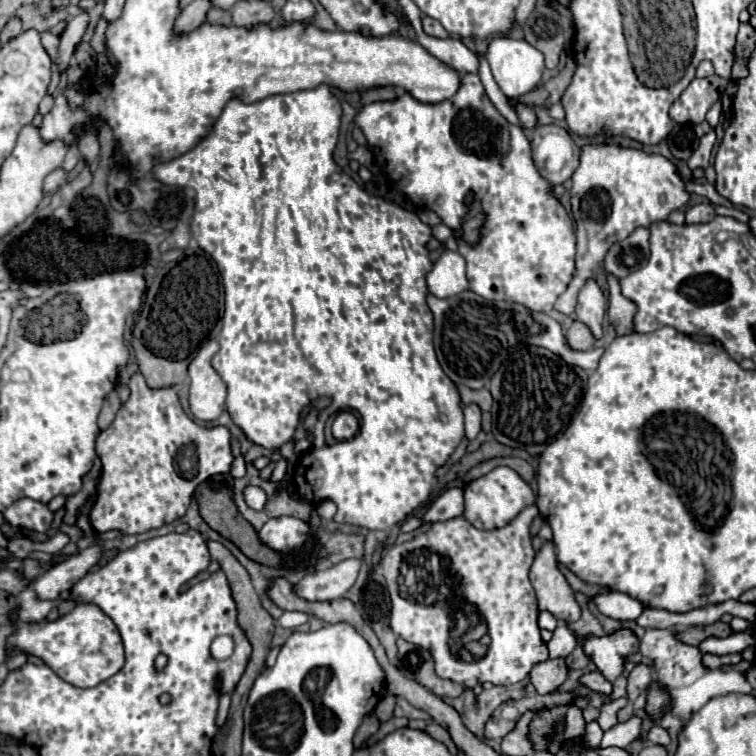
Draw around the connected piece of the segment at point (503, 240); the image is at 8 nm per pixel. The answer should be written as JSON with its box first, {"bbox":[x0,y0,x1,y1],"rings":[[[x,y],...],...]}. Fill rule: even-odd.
{"bbox":[356,74,576,318],"rings":[[[464,74],[460,90],[440,104],[422,104],[410,94],[404,94],[396,102],[368,104],[356,114],[356,124],[362,128],[376,160],[396,188],[416,204],[434,210],[454,232],[460,230],[460,218],[468,212],[464,196],[472,190],[482,202],[488,216],[482,242],[476,248],[460,242],[460,254],[468,262],[470,290],[488,300],[516,302],[552,318],[555,301],[566,290],[576,269],[574,224],[564,206],[548,192],[550,184],[538,174],[524,132],[518,126],[508,124],[492,106],[478,74]]]}

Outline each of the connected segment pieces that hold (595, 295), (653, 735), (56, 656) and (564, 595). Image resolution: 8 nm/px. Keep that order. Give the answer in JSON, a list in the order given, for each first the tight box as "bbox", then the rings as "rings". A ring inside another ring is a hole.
[{"bbox":[576,280,608,338],"rings":[[[588,280],[588,284],[582,288],[578,296],[576,314],[578,314],[578,320],[592,330],[594,338],[602,338],[602,332],[604,332],[602,322],[606,318],[606,312],[608,312],[608,300],[604,292],[594,280]]]},{"bbox":[648,724,670,746],"rings":[[[654,724],[648,732],[648,740],[652,744],[662,744],[662,746],[668,746],[670,744],[670,734],[666,730],[662,730],[660,724]]]},{"bbox":[8,604,124,688],"rings":[[[78,604],[70,614],[52,622],[44,620],[38,624],[26,624],[18,620],[18,630],[8,640],[8,646],[16,648],[12,654],[24,650],[40,656],[62,680],[78,688],[98,686],[114,676],[124,664],[124,648],[116,624],[92,604]]]},{"bbox":[530,540,580,622],"rings":[[[548,540],[548,542],[542,544],[542,548],[536,554],[534,564],[530,568],[530,582],[532,582],[534,590],[536,590],[540,610],[550,610],[562,622],[576,622],[580,618],[580,604],[574,598],[574,590],[572,590],[572,586],[568,584],[568,580],[564,578],[564,574],[558,568],[556,552],[554,552],[554,542]]]}]

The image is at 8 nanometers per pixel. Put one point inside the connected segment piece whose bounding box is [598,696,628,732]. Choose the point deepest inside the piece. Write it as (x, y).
(608, 717)

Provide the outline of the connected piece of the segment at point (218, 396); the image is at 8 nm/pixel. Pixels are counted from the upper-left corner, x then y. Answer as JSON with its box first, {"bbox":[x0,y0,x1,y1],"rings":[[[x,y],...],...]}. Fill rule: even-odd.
{"bbox":[190,340,226,422],"rings":[[[210,340],[196,358],[190,362],[190,410],[202,422],[218,420],[224,412],[226,400],[226,384],[212,368],[210,360],[218,352],[218,342]]]}

